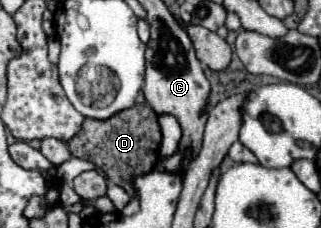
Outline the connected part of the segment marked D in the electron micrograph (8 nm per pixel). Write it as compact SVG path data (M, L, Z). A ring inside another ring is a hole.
M135 104L131 110L121 110L119 114L107 120L93 120L87 118L83 128L71 142L67 142L73 156L83 158L103 172L111 184L123 186L131 196L137 196L133 188L133 180L137 176L149 174L159 160L159 146L161 146L161 128L157 122L157 114L147 104ZM147 118L149 118L149 138L147 138Z

